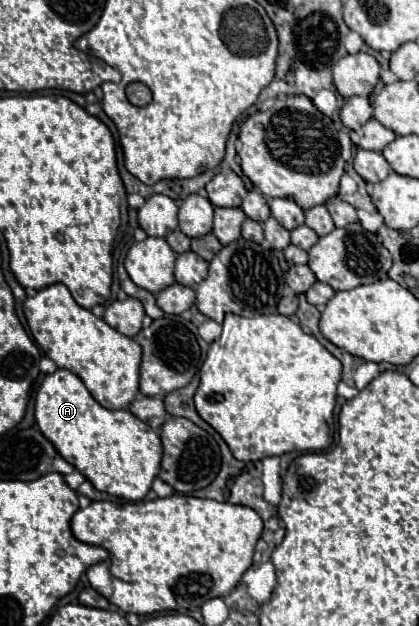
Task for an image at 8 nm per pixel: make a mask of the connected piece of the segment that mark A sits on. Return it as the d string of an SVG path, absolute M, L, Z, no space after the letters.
M56 370L44 378L34 414L42 434L96 490L136 502L152 488L162 460L160 436L130 410L108 410L100 406L74 372Z

